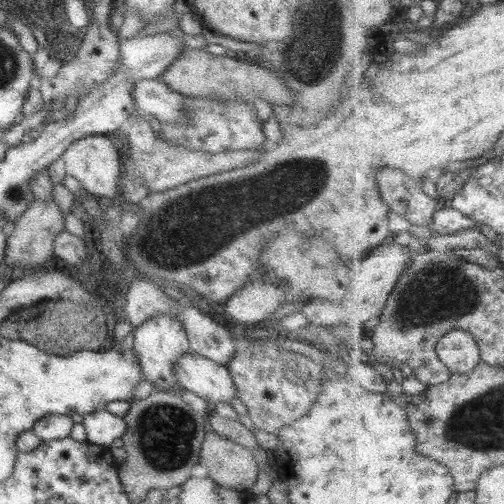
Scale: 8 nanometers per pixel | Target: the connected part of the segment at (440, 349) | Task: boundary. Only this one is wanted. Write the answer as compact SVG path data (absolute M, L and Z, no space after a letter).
M461 329L453 330L439 340L436 352L452 374L473 373L482 361L482 352L474 335Z

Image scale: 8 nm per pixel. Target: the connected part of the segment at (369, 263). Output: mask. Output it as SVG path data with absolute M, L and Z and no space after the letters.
M392 240L371 251L367 259L359 262L350 262L348 273L346 296L343 302L335 303L321 298L315 298L311 302L302 302L299 310L309 321L309 324L317 326L325 324L332 327L333 324L368 324L376 320L387 305L391 292L397 288L397 282L403 271L413 261L413 257L407 253L408 246L401 246Z

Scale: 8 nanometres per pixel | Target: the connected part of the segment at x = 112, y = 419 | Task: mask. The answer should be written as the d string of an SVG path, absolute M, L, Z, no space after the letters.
M106 409L92 410L82 415L81 424L86 432L86 440L91 444L108 447L115 438L125 432L126 424L120 416L115 416Z

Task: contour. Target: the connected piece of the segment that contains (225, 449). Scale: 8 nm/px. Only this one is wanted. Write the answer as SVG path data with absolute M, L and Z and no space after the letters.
M213 431L205 433L200 444L198 463L207 470L206 476L215 484L233 491L250 490L257 478L257 463L252 451Z

